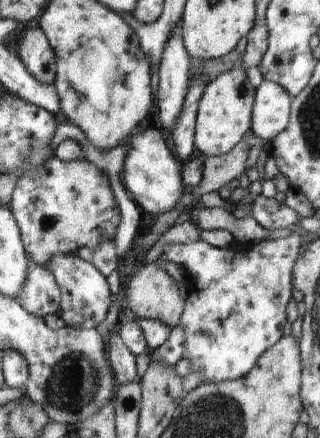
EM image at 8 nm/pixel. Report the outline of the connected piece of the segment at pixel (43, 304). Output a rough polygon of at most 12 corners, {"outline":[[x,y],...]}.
{"outline":[[32,264],[16,300],[43,319],[60,313],[53,274]]}

